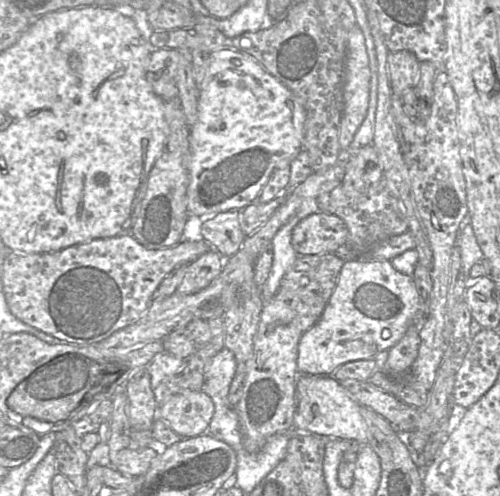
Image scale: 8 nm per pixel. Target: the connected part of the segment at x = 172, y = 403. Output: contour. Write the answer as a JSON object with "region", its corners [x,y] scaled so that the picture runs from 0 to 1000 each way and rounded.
{"region":[[[366,788],[342,796],[316,817],[314,843],[322,843],[368,885],[414,873],[426,835],[428,813],[412,792],[404,788]]]}

